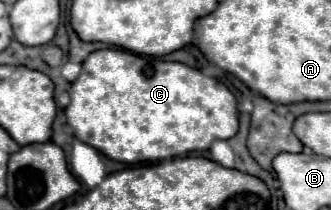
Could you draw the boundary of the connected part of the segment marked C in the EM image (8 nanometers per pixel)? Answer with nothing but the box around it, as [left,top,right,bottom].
[65,48,239,164]

